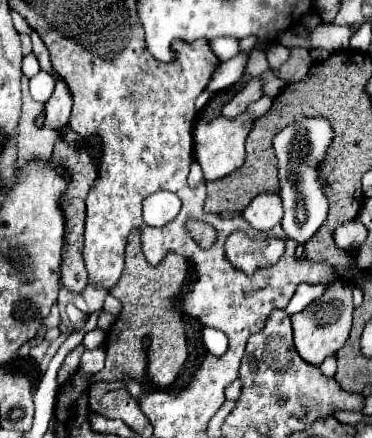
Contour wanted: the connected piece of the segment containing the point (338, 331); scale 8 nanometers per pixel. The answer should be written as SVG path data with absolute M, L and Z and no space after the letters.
M336 280L336 284L318 300L314 300L310 306L306 306L302 312L292 316L292 328L294 328L294 344L298 354L310 362L320 366L328 356L334 356L346 342L350 326L352 326L352 288L354 284L346 284Z

